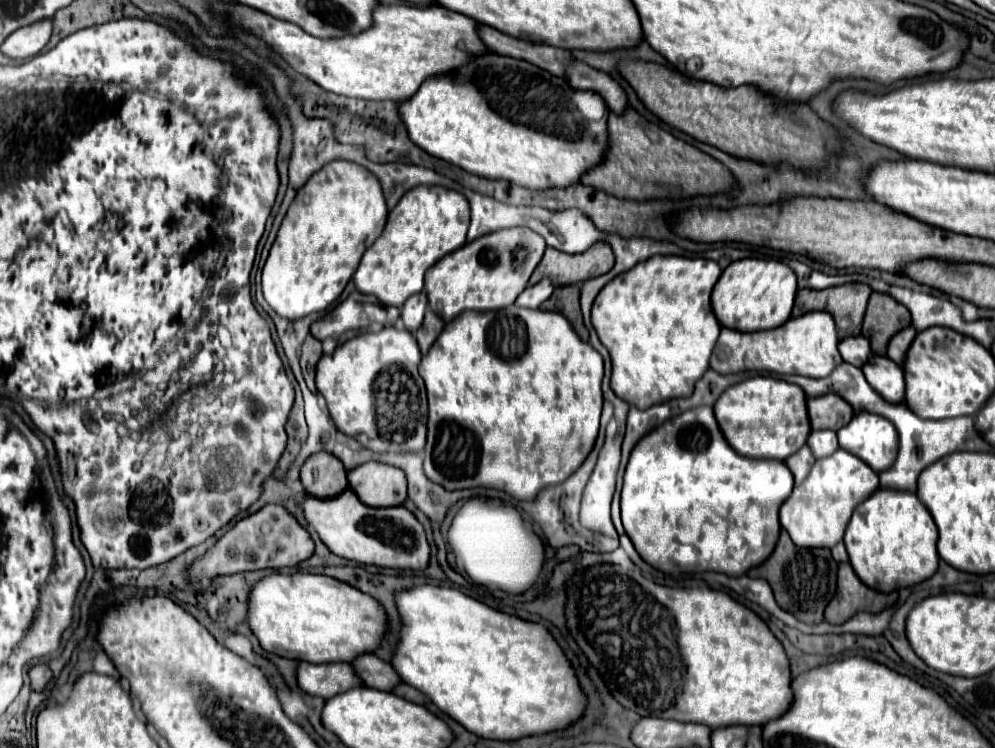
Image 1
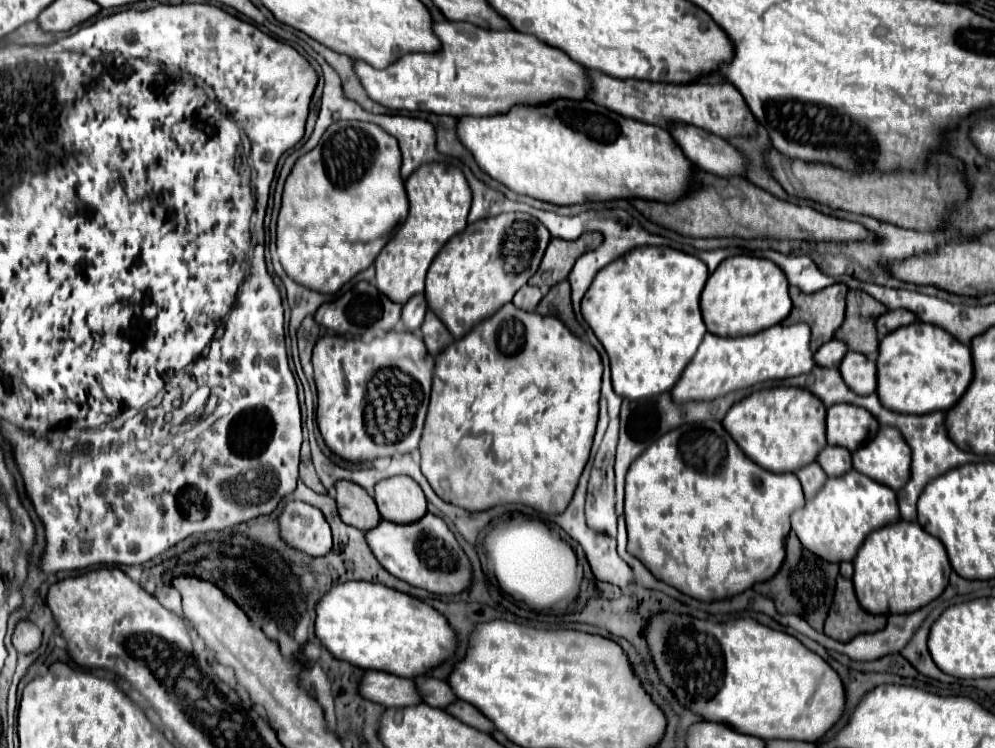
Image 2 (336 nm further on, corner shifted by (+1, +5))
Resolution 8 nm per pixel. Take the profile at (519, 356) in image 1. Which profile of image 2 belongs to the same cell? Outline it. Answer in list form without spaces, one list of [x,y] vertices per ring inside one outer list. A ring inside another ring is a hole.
[[[513,303],[503,305],[493,317],[477,323],[465,337],[453,341],[449,347],[445,347],[435,357],[435,373],[433,373],[433,391],[431,391],[431,403],[427,411],[427,421],[421,437],[421,473],[427,477],[433,491],[447,503],[463,507],[467,511],[483,511],[495,505],[505,503],[521,503],[527,507],[533,507],[539,513],[557,515],[563,513],[563,509],[573,499],[573,493],[577,489],[577,481],[585,469],[585,463],[589,459],[589,451],[593,445],[597,415],[599,415],[599,391],[601,391],[601,375],[603,365],[601,357],[595,351],[595,347],[587,341],[581,341],[575,337],[557,317],[545,317],[535,311],[521,311]]]

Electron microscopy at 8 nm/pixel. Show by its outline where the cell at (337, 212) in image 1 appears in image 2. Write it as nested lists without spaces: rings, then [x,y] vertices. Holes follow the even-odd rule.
[[[339,121],[321,137],[319,145],[301,155],[285,181],[277,219],[277,255],[285,273],[299,285],[317,293],[337,293],[349,279],[365,271],[389,237],[407,217],[407,195],[399,175],[401,151],[397,139],[373,123]]]

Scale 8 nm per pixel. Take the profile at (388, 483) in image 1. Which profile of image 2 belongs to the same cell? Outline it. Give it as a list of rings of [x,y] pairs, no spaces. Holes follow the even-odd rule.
[[[395,475],[375,485],[373,499],[381,517],[397,523],[417,521],[421,513],[427,513],[427,499],[421,487],[407,475]]]

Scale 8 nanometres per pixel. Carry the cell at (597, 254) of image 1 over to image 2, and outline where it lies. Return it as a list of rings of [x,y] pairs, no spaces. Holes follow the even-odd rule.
[[[585,233],[575,241],[565,239],[551,239],[549,247],[545,251],[545,257],[541,261],[539,271],[529,279],[529,285],[537,287],[553,287],[555,283],[561,283],[571,273],[575,261],[587,253],[589,249],[599,245],[599,233]]]

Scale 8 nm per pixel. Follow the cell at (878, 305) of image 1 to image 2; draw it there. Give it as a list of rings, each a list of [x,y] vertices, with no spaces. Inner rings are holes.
[[[863,291],[847,293],[847,315],[841,329],[835,333],[837,339],[845,341],[849,351],[865,353],[867,357],[877,359],[879,355],[879,337],[875,321],[887,313],[887,307]]]

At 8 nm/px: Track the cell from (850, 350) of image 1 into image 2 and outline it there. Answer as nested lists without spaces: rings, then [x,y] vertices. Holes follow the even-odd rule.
[[[833,339],[833,341],[825,343],[815,353],[815,361],[817,361],[817,365],[825,365],[825,367],[833,367],[833,365],[839,367],[841,361],[843,361],[843,357],[845,357],[845,353],[847,353],[847,345],[843,341]]]

